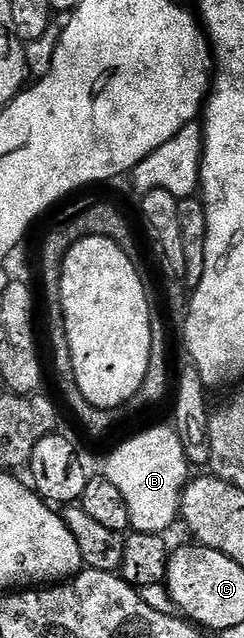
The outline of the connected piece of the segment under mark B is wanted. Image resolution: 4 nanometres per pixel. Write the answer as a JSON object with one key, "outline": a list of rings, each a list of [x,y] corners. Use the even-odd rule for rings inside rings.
{"outline":[[[173,427],[146,428],[130,436],[104,460],[104,475],[124,498],[130,527],[135,532],[169,533],[174,520],[179,519],[182,489],[192,476],[192,466],[186,461],[184,446]]]}

